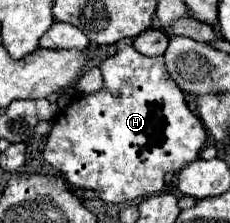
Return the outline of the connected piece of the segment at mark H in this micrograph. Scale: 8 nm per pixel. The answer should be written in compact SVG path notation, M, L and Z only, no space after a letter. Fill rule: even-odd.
M123 45L99 67L103 73L103 87L95 93L79 95L67 109L61 109L47 137L43 157L73 189L93 189L105 203L113 205L137 203L141 197L155 195L163 189L165 173L177 173L199 157L207 131L199 117L187 107L183 91L179 91L175 81L171 81L163 57L145 57L135 51L133 45Z

